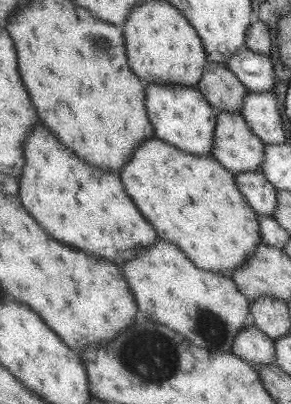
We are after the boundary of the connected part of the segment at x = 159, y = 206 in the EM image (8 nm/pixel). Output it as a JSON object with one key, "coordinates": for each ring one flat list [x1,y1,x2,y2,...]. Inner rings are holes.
{"coordinates":[[149,139,135,149,135,155,131,156,131,161,125,163,119,175,127,195,131,197,139,213,151,223,157,237,173,243,181,253,187,255,187,259,195,267,230,277,233,269,237,269,253,256,257,243,261,240,257,214,235,187,233,175,212,156,191,155,187,151,179,151,177,147,165,145,159,139]]}

